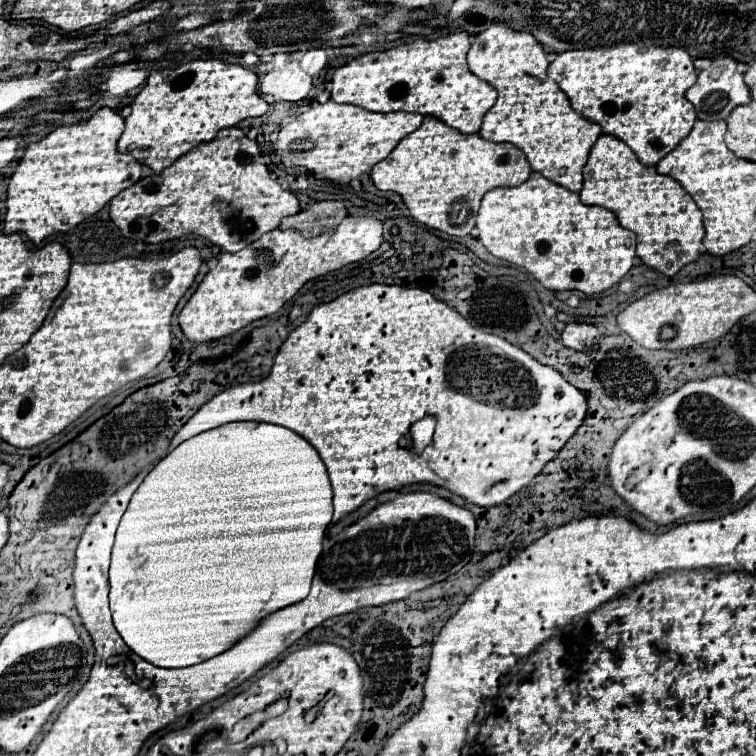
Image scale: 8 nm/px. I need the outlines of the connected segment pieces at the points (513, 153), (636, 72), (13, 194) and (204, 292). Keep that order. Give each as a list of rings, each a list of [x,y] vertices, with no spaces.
[[[424,116],[424,122],[418,130],[414,130],[410,136],[402,138],[398,146],[388,154],[386,160],[378,162],[370,176],[378,190],[392,190],[402,196],[404,204],[408,206],[412,218],[420,224],[426,224],[428,228],[442,230],[450,236],[466,236],[476,224],[478,208],[482,196],[498,186],[518,186],[530,176],[532,168],[526,160],[526,156],[512,144],[496,144],[490,140],[484,140],[478,132],[476,134],[460,134],[456,128],[446,126],[442,120]]]
[[[638,42],[560,52],[548,66],[548,76],[564,90],[572,108],[598,122],[604,134],[626,142],[646,166],[656,166],[690,134],[696,112],[684,94],[694,86],[696,74],[686,50]]]
[[[104,106],[90,120],[70,126],[60,126],[50,134],[46,134],[40,142],[28,144],[8,184],[4,232],[6,234],[22,232],[34,244],[40,244],[54,232],[68,232],[70,228],[78,226],[88,216],[102,210],[104,204],[110,202],[116,194],[120,194],[124,188],[138,182],[142,164],[136,162],[136,158],[132,158],[130,154],[120,154],[116,148],[122,130],[124,130],[124,118],[116,110]]]
[[[346,216],[336,230],[322,232],[320,236],[314,236],[314,238],[304,238],[298,230],[280,230],[280,228],[270,230],[258,240],[254,240],[250,246],[246,246],[244,250],[236,254],[224,252],[218,258],[216,268],[204,276],[196,292],[190,296],[190,300],[182,308],[178,316],[180,328],[186,334],[186,338],[192,342],[208,342],[208,340],[228,336],[258,318],[278,312],[308,280],[318,278],[326,272],[338,270],[346,264],[358,262],[366,258],[368,254],[372,254],[374,250],[378,250],[380,244],[382,244],[382,222],[372,216]]]

